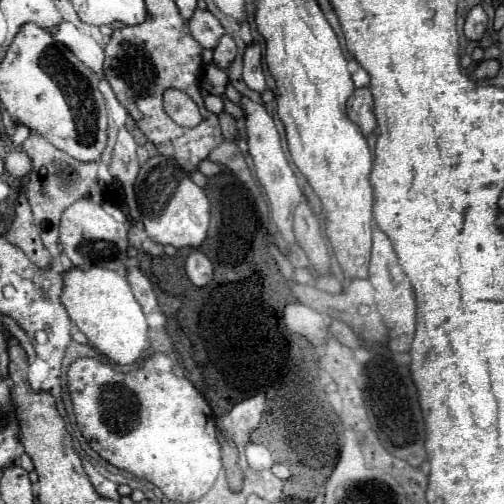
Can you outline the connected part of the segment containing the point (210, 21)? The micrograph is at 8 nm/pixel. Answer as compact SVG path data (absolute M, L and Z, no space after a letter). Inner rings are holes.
M196 9L192 19L188 19L188 29L190 35L204 47L204 49L214 49L218 39L224 35L222 25L210 11Z

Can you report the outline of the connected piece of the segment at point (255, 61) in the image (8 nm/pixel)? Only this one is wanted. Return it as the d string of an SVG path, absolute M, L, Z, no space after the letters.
M256 43L246 47L246 51L244 51L244 81L250 89L260 91L260 93L266 89L261 59L261 49Z

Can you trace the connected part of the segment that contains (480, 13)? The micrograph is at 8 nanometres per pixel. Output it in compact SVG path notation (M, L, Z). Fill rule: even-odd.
M476 5L466 17L464 35L468 41L480 41L484 37L486 29L488 29L488 15L480 5Z

